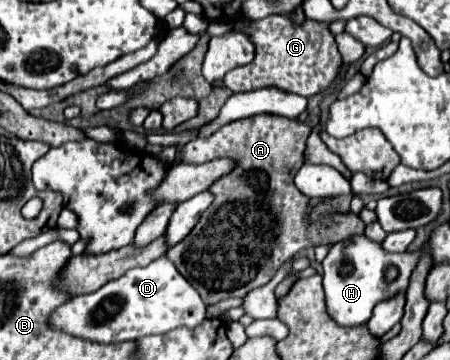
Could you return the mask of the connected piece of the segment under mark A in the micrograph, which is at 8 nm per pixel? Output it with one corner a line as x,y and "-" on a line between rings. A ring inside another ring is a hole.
258,114
242,120
234,120
226,126
222,126
218,132
214,132
208,138
196,138
188,142
182,148
180,162
186,164
202,164
216,158
232,158
234,168
232,172
224,174
222,180
216,180
212,188
208,188
214,196
212,204
202,212
198,224
192,228
192,232
172,246
166,256
174,262
176,270
198,290
204,304
216,304
226,298
242,298
250,290
264,286
272,280
276,270
282,262
296,256
302,248
308,244
326,244
326,242
340,242
348,240
354,234
364,234
366,224
356,214
346,216
334,216
332,220
324,218
322,224
310,226
304,222
304,212
308,206
308,198
296,188
294,176
300,170
302,152
306,148
306,138
310,136
310,126
304,122
292,122
284,116
272,116
272,114

